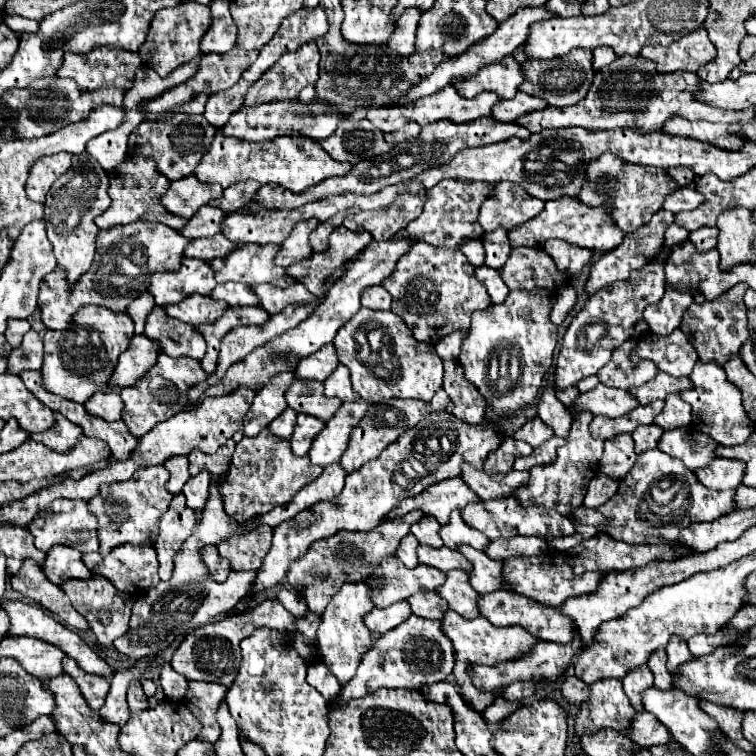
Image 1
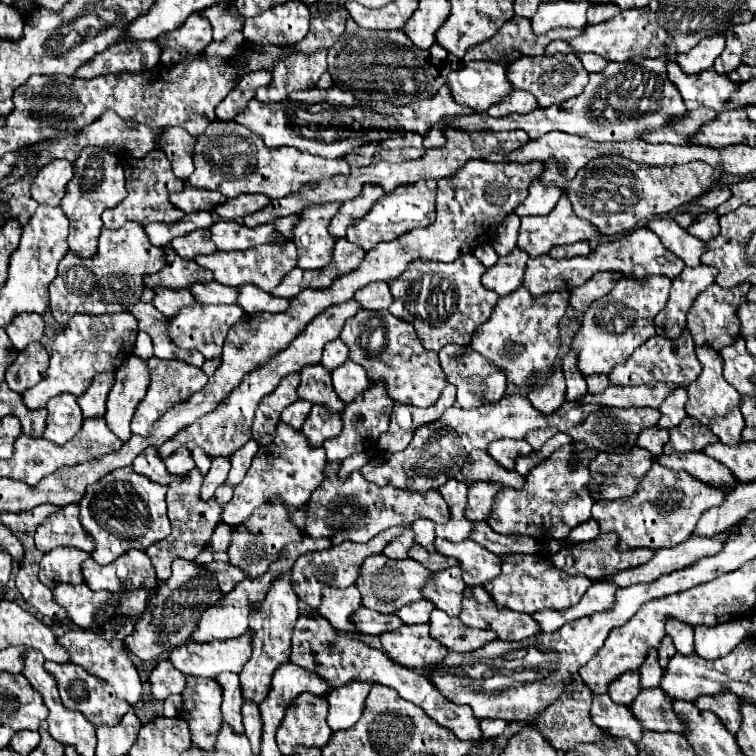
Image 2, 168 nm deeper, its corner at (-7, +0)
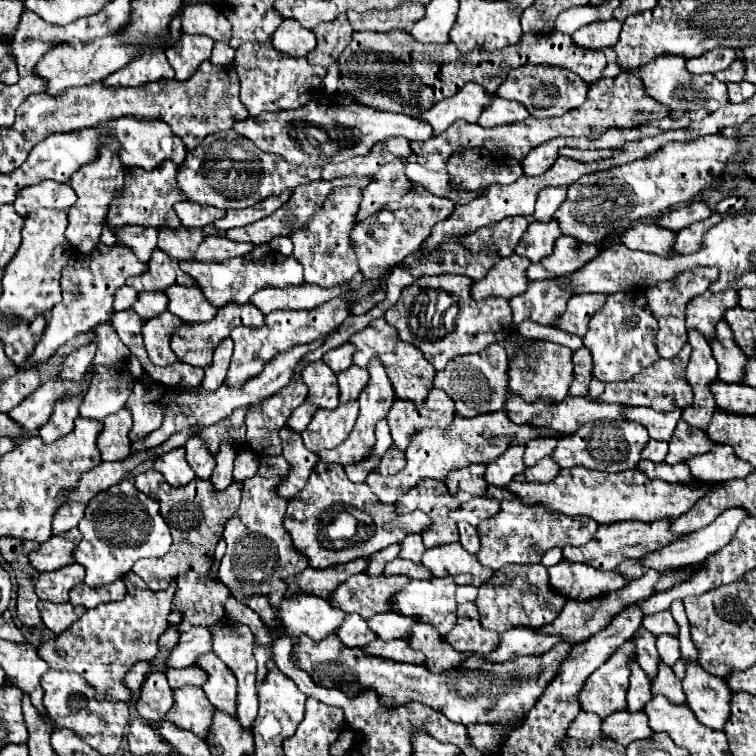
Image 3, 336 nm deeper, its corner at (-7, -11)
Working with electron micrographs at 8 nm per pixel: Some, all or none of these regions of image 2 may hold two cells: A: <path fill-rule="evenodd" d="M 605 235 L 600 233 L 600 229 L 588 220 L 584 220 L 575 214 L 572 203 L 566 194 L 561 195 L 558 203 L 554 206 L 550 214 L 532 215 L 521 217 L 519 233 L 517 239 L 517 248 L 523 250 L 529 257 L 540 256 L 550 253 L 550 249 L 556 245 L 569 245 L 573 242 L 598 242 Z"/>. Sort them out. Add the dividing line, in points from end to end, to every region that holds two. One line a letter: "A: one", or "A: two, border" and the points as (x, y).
A: one

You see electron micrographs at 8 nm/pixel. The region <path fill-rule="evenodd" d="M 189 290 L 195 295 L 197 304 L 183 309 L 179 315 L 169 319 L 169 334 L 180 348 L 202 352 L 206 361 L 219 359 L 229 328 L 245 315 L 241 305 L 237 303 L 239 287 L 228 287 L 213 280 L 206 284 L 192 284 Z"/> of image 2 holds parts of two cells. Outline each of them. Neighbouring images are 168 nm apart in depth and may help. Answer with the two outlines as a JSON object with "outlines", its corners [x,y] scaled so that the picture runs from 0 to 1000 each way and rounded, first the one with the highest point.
{"outlines":[[[[282,370],[272,376],[254,376],[250,382],[261,401],[271,403],[306,403],[316,397],[316,380],[302,380]]],[[[261,401],[259,405],[247,406],[237,417],[224,422],[224,442],[233,456],[245,463],[262,463],[272,472],[272,478],[290,475],[303,434],[321,422],[324,417],[316,401],[306,403],[271,403]]]]}

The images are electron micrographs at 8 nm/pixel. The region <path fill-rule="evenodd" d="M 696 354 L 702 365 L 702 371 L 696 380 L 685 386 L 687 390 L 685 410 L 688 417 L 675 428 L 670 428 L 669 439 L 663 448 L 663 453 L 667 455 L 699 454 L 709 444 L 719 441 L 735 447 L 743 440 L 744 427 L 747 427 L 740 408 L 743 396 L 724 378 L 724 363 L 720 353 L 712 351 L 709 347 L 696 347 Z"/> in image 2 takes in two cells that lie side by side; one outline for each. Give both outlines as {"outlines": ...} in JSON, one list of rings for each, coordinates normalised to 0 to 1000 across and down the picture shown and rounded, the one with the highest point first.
{"outlines":[[[[921,459],[921,468],[929,483],[929,491],[921,503],[906,511],[909,516],[906,542],[911,553],[923,556],[937,565],[952,586],[972,591],[983,582],[984,565],[988,565],[979,540],[983,524],[958,500],[958,480],[951,466],[942,464],[938,459]]],[[[905,553],[893,566],[886,566],[885,581],[878,587],[877,599],[925,601],[938,587],[946,587],[951,581],[938,570],[937,565],[917,553]]]]}

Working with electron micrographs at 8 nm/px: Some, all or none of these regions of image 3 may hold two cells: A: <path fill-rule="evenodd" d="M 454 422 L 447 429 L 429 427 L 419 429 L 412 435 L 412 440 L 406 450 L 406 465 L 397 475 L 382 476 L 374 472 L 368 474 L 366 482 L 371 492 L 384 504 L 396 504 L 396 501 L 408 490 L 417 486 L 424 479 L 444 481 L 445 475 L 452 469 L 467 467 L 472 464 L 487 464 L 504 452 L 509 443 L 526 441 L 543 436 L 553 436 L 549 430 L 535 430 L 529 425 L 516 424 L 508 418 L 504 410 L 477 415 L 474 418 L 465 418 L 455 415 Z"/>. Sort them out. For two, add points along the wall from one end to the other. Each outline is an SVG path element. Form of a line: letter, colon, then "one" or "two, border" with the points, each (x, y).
A: one

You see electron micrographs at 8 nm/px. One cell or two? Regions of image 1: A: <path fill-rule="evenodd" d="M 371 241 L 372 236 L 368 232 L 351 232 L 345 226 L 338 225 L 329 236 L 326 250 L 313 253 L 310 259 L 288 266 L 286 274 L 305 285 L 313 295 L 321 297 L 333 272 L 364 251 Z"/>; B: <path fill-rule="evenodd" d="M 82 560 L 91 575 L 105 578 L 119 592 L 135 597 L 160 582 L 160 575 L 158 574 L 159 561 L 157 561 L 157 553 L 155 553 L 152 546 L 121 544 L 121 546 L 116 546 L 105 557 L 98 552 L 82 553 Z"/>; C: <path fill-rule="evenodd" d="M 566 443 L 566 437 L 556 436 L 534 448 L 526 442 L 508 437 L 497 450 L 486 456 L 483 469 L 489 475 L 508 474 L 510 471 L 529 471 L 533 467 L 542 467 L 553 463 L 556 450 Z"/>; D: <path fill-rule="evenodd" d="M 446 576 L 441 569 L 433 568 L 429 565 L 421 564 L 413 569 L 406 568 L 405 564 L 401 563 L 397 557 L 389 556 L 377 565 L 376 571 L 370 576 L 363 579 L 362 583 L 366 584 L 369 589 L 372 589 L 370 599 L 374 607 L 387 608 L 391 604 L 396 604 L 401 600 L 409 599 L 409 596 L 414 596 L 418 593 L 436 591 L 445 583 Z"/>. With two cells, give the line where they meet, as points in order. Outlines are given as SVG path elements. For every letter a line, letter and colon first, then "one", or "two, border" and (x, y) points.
A: one
B: one
C: two, border (533, 451), (517, 458), (513, 462), (514, 469)
D: one

